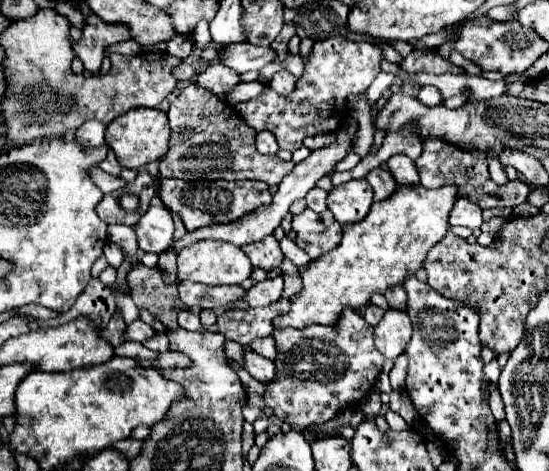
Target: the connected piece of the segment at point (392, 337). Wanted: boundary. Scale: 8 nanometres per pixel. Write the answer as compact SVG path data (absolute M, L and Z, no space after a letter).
M392 307L384 313L382 321L374 327L376 349L388 359L396 359L398 355L404 353L410 335L412 335L412 323L408 313Z

